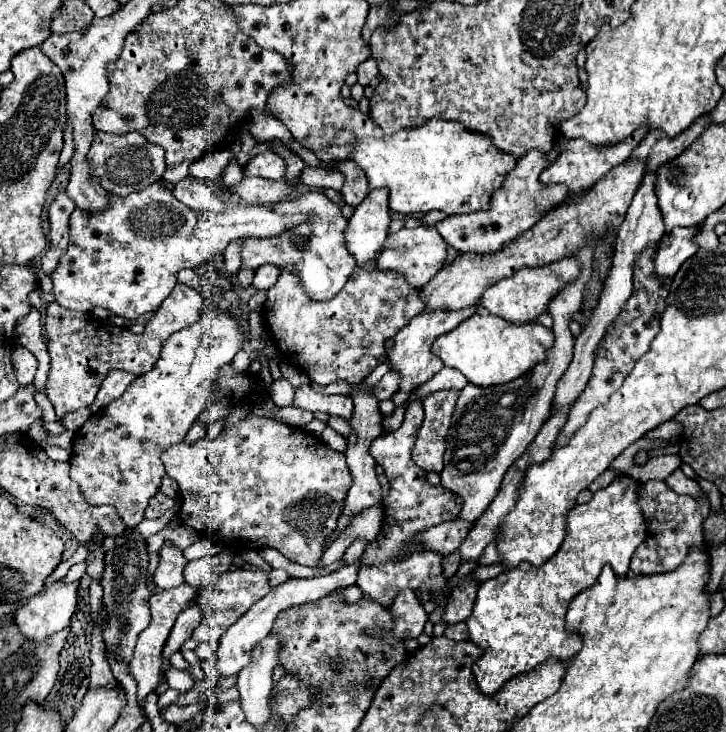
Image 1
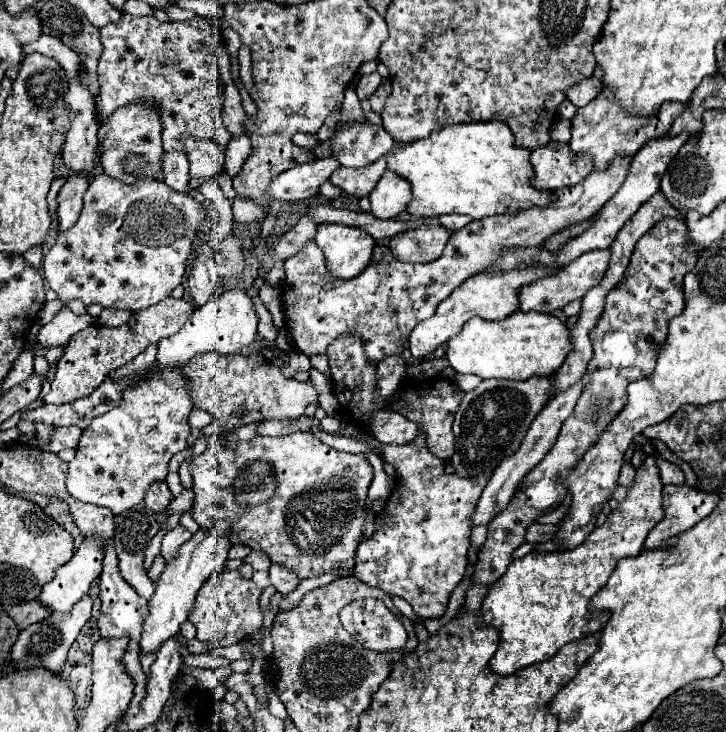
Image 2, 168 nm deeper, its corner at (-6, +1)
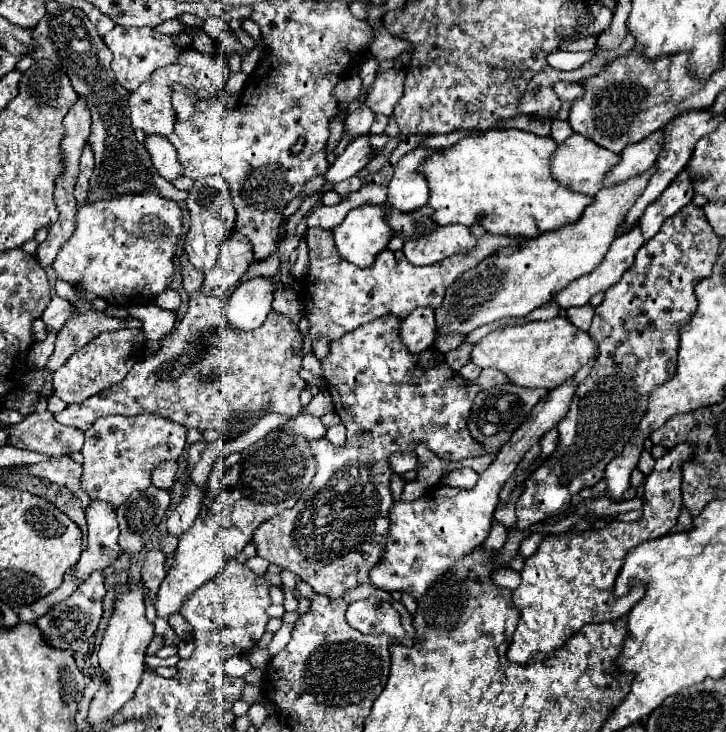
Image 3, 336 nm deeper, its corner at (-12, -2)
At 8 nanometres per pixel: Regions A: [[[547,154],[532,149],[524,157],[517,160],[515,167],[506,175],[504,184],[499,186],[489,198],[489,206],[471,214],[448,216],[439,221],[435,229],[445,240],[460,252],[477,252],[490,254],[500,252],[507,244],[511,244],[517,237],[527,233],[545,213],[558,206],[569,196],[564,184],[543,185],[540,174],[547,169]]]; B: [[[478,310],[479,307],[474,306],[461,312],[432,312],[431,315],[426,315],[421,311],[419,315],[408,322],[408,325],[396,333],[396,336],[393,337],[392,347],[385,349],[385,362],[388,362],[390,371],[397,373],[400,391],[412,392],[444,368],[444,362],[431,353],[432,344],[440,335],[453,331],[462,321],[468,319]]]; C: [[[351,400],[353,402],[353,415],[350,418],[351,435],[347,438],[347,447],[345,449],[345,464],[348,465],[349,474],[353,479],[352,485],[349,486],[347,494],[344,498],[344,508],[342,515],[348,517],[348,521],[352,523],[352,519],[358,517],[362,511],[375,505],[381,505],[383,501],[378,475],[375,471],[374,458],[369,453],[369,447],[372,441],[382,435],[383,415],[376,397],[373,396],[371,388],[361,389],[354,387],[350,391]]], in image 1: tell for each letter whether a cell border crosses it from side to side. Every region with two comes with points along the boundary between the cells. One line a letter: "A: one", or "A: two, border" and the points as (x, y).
A: one
B: one
C: one

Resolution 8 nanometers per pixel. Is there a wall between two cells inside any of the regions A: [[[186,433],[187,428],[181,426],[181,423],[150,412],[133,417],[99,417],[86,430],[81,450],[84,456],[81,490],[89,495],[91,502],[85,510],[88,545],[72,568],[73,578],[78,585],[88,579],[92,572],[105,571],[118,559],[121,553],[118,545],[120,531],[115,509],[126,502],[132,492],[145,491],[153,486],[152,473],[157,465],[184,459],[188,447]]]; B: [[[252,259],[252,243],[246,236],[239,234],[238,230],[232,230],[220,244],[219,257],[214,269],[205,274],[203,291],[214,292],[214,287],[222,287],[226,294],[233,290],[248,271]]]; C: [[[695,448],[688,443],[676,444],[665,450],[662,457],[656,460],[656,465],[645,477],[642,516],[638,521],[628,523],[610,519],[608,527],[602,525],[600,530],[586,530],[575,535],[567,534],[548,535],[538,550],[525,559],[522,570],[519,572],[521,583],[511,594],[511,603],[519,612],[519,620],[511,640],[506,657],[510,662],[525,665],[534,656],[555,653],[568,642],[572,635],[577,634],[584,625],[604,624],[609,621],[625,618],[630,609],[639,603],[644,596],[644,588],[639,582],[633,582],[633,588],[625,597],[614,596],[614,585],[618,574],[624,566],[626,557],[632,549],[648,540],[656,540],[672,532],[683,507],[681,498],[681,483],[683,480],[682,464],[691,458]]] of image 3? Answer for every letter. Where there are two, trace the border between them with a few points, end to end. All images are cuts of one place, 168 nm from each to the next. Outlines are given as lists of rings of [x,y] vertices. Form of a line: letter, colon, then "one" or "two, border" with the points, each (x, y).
A: two, border (91, 500), (104, 500), (114, 510)
B: one
C: one

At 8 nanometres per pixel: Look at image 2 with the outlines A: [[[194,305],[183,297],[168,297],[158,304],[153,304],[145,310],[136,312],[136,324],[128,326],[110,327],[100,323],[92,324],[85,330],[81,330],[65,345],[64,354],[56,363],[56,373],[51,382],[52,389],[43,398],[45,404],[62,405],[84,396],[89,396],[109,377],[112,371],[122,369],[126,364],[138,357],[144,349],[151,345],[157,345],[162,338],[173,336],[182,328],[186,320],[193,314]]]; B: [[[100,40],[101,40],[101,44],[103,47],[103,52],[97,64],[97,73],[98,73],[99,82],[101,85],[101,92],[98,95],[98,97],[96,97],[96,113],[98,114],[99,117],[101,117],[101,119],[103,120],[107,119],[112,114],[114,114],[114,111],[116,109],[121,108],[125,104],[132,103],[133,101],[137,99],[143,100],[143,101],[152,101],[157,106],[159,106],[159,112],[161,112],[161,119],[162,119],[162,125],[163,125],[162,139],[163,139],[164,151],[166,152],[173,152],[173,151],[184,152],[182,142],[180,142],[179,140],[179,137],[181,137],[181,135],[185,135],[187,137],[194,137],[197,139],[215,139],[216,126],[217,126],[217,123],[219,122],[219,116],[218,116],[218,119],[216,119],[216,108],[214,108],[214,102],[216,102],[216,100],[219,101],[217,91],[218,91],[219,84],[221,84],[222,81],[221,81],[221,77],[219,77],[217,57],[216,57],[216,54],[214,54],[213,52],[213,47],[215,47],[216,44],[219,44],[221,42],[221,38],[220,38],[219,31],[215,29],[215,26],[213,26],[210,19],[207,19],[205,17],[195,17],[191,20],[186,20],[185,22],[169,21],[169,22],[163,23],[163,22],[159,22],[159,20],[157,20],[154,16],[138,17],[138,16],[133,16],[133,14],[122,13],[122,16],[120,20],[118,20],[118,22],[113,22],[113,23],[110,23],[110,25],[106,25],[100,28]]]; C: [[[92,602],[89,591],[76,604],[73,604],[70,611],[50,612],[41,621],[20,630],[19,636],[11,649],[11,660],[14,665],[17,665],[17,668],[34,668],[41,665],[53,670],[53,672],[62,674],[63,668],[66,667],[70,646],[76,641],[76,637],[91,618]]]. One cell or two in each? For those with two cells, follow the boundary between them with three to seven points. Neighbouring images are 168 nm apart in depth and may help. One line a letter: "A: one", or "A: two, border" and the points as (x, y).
A: one
B: one
C: one

